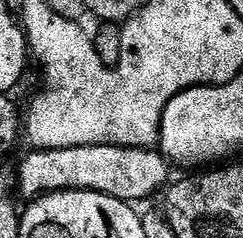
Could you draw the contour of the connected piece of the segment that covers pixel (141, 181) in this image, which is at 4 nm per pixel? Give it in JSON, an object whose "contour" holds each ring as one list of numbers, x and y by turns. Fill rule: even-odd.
{"contour":[[98,143,73,149,35,149,30,153,32,155,17,167,17,191,27,201,34,201,52,191,96,191,120,199,123,203,139,205,142,199,157,194,159,190,160,194,169,183,168,160,158,150,146,147,116,147]]}

